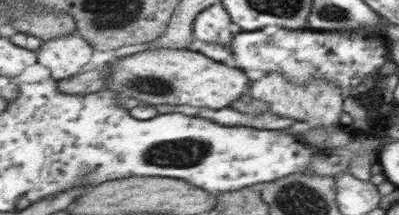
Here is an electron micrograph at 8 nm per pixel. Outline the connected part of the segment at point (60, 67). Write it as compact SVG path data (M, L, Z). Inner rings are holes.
M76 35L51 39L37 51L38 63L48 68L57 83L81 74L81 69L91 63L93 47Z

